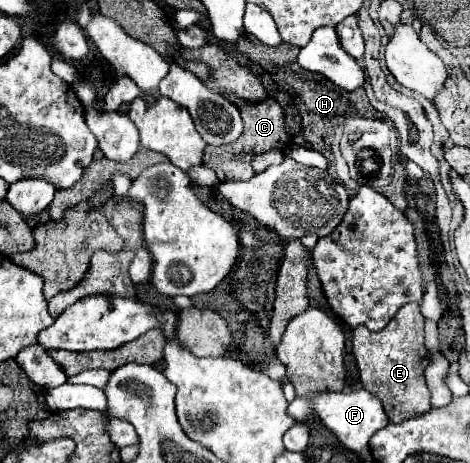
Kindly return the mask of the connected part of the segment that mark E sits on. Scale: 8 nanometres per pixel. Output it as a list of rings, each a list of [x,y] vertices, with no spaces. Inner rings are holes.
[[[410,302],[400,308],[390,324],[380,332],[370,332],[364,326],[356,326],[352,330],[352,352],[358,364],[360,384],[384,404],[384,412],[394,424],[430,410],[430,392],[424,378],[424,370],[430,360],[428,350],[424,348],[422,328],[424,316],[420,314],[418,304]]]

